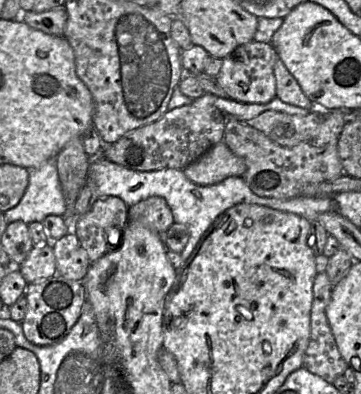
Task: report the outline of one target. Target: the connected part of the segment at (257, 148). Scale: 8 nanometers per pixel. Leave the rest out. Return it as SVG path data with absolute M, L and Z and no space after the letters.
M229 118L223 142L244 161L246 170L242 178L249 189L260 197L287 200L303 196L304 187L335 180L345 174L338 156L338 140L333 140L323 147L315 147L310 142L283 147L247 121Z

